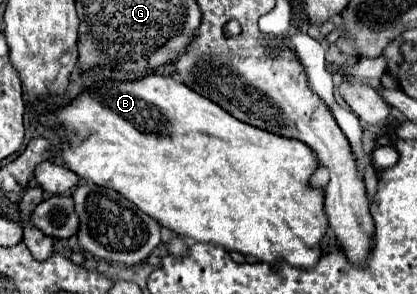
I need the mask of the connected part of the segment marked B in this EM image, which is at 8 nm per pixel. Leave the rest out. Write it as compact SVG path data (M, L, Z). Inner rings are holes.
M149 74L135 82L105 82L75 98L67 108L43 116L41 122L47 128L61 127L62 157L79 178L115 188L129 202L139 206L139 210L181 236L193 238L195 242L217 244L229 252L235 250L271 266L287 262L299 270L311 270L325 254L325 190L309 184L309 178L319 168L315 152L301 140L285 138L237 120L171 76ZM159 120L167 120L161 134Z

